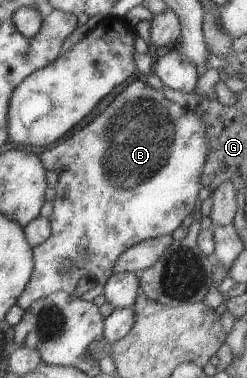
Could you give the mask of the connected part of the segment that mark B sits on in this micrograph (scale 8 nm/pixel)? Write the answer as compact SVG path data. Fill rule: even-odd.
M140 77L140 79L135 79L124 87L97 117L89 121L89 123L79 129L79 131L75 131L71 137L67 137L65 141L60 141L60 143L57 143L57 145L51 149L39 150L39 159L46 170L52 170L53 167L57 168L58 165L62 165L62 169L60 171L55 171L58 174L58 180L57 185L54 187L55 199L52 200L52 212L48 216L48 222L50 223L49 237L39 245L32 247L32 272L27 285L25 285L23 291L17 298L16 305L23 310L27 309L35 300L56 291L67 292L67 295L77 295L82 300L90 302L96 295L101 295L103 293L103 286L107 278L111 275L110 271L113 262L118 258L118 255L122 254L122 251L125 251L128 247L140 241L170 235L174 229L182 226L181 223L183 219L193 215L192 211L193 207L195 207L197 194L202 188L200 175L202 174L202 167L204 166L204 161L206 160L208 152L208 139L204 138L205 132L206 127L199 114L196 114L193 110L181 107L175 102L169 101L164 96L162 89L158 90L151 88L147 82L145 82L144 77ZM63 260L71 260L72 267L77 265L75 274L73 274L71 270L67 272L60 271L60 265Z

